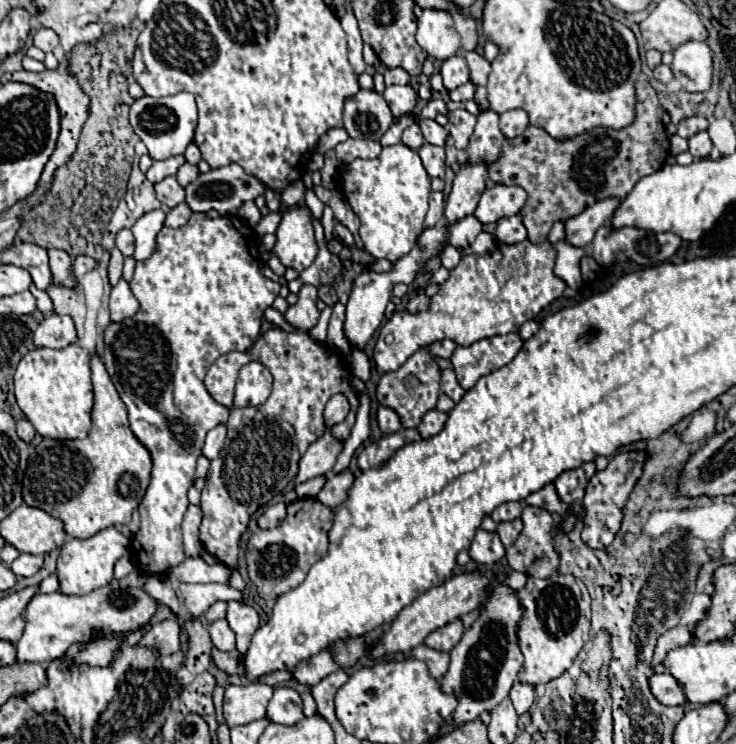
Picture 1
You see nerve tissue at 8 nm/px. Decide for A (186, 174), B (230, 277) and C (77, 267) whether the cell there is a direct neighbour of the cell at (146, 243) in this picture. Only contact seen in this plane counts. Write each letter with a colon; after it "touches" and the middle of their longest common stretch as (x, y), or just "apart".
A: apart
B: touches (154, 246)
C: apart

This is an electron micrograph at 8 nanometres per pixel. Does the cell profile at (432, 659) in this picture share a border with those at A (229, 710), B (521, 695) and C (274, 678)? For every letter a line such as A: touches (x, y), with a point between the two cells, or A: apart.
A: apart
B: apart
C: apart

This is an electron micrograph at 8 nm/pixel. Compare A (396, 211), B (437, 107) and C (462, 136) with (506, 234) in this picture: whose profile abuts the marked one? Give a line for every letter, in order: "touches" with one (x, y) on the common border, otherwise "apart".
A: apart
B: apart
C: apart

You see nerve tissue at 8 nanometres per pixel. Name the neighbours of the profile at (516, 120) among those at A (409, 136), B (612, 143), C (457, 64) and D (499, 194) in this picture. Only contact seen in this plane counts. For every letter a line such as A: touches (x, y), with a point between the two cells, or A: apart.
A: apart
B: touches (517, 135)
C: apart
D: apart

